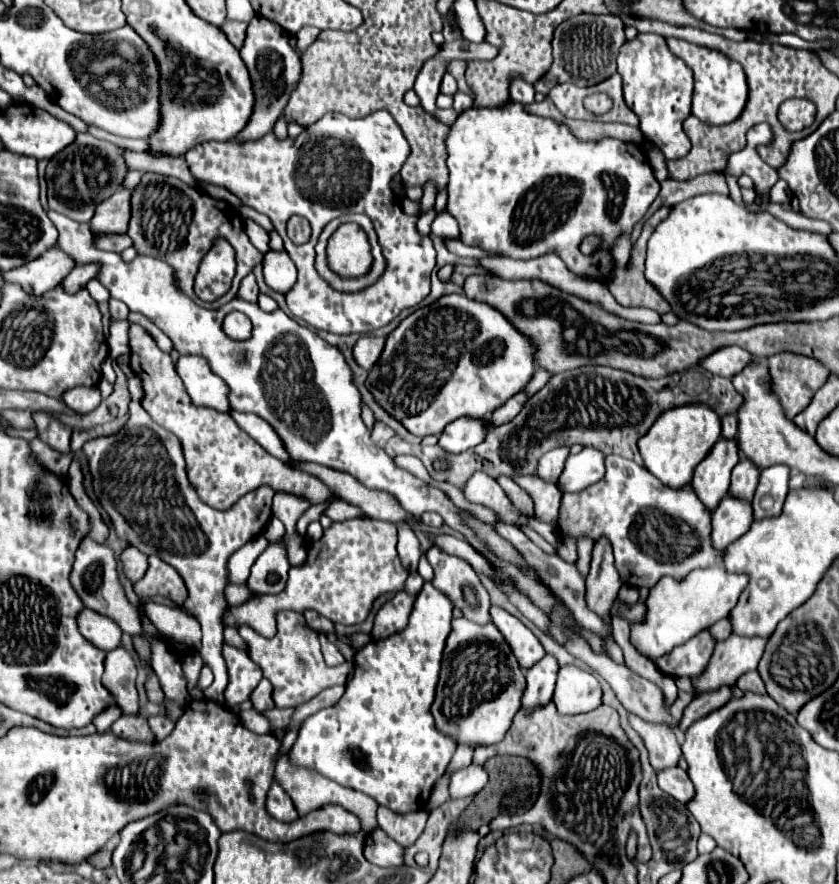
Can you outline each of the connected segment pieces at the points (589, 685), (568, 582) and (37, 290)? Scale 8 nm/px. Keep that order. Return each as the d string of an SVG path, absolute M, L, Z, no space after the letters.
M572 665L562 667L558 671L552 701L556 703L556 709L562 715L588 713L602 705L602 687L592 673Z
M496 523L496 525L494 525L494 531L496 531L502 539L506 539L506 541L522 555L522 559L526 561L526 565L528 565L530 569L534 569L534 573L540 577L540 581L542 581L544 585L548 585L548 587L552 589L552 593L556 593L556 597L560 597L560 601L564 601L564 605L572 611L572 617L574 617L580 625L584 625L586 629L592 629L592 631L604 635L604 641L606 641L606 645L608 645L610 659L616 661L616 663L620 663L620 665L624 664L622 649L620 649L612 639L608 639L608 629L606 629L606 625L604 625L602 619L600 619L594 611L590 611L588 605L586 605L586 587L584 587L584 577L580 575L580 571L578 571L574 565L570 565L570 563L566 563L564 559L560 559L556 553L544 553L542 549L538 549L538 547L536 547L518 527L514 527L514 525Z
M54 245L34 261L28 261L22 267L6 271L4 279L8 283L24 285L24 289L28 289L28 293L32 295L44 295L46 291L62 283L62 279L74 269L74 265L76 261L58 245Z

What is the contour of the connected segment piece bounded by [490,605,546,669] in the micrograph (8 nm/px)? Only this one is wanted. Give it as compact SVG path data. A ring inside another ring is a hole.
M498 605L490 607L490 617L496 623L496 627L504 631L506 641L512 643L512 649L520 661L520 667L528 669L546 655L540 639L520 619L516 619L514 615L510 615Z

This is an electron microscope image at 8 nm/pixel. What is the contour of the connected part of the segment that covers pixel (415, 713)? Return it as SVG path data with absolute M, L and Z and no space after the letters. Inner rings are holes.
M424 583L422 591L416 595L410 623L402 631L386 639L370 641L358 649L354 655L354 675L340 701L304 721L298 739L290 749L292 763L310 767L340 785L362 791L376 799L378 805L396 813L410 813L420 809L420 805L426 805L436 779L446 771L458 747L456 739L436 729L430 713L439 679L440 657L450 633L452 609L452 601L442 591L432 587L432 583Z

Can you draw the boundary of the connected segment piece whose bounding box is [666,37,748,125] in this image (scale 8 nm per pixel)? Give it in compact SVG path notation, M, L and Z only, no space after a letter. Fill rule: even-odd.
M676 37L666 39L668 47L674 55L678 55L694 73L694 99L692 99L692 113L710 125L726 125L736 121L748 101L748 83L746 73L740 63L726 57L724 53L708 47L700 47L690 41L682 41Z

